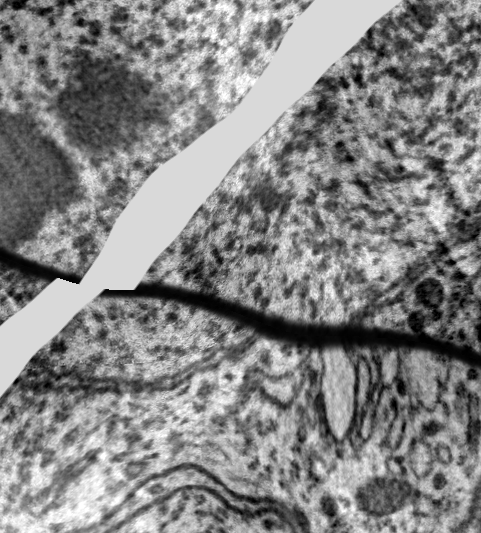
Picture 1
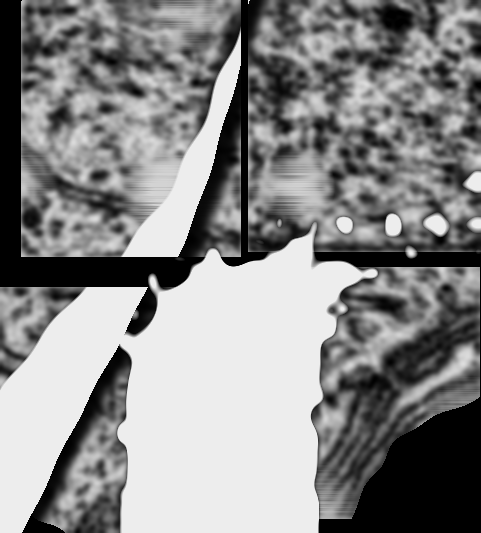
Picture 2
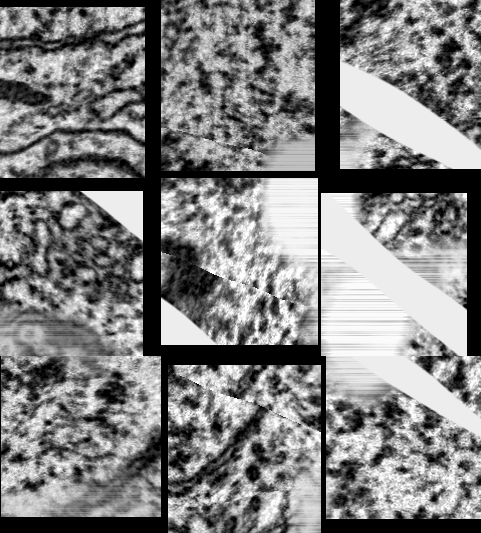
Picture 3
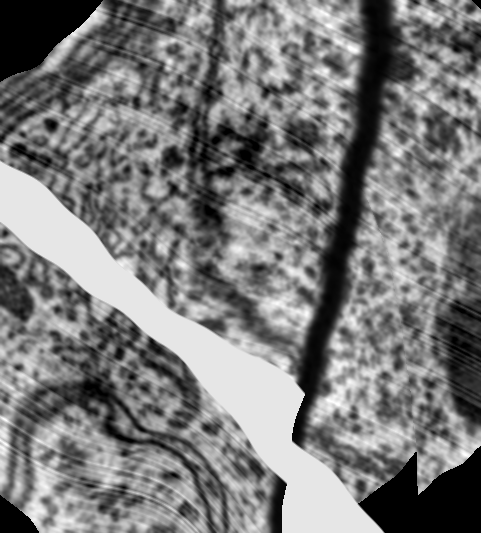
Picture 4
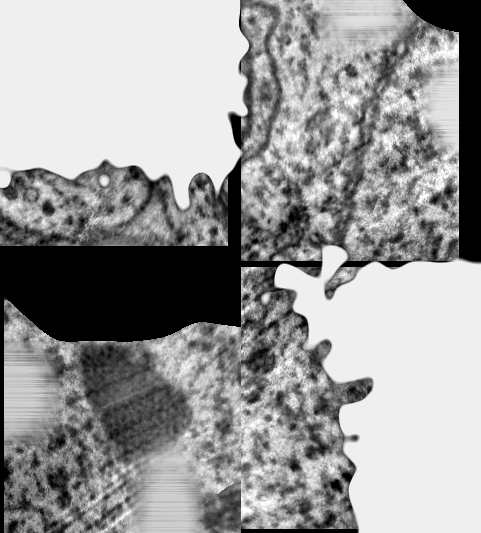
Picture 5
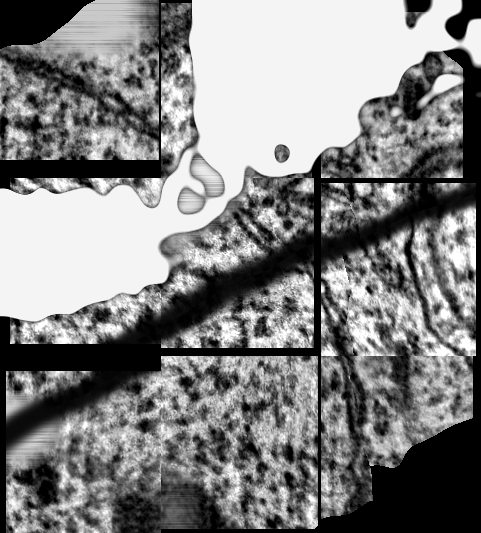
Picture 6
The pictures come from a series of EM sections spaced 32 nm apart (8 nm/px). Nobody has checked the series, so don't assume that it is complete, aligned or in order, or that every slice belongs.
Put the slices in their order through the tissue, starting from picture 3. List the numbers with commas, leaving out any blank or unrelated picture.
3, 6, 5, 4, 2, 1

